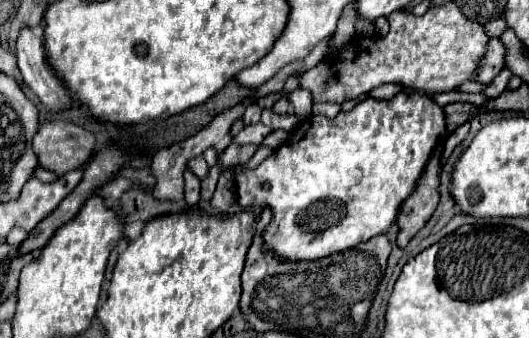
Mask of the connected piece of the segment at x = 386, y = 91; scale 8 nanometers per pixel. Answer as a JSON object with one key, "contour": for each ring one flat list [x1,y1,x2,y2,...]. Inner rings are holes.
{"contour":[[383,84,375,90,371,90,369,94,371,94,371,98,377,98,377,100,389,100,395,94,399,94,401,90,403,90,403,84]]}

